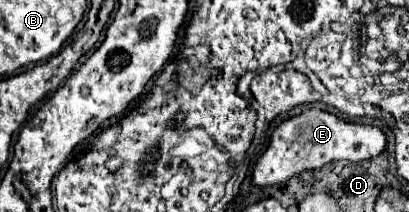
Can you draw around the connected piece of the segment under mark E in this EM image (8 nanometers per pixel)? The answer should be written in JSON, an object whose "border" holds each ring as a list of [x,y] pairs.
{"border":[[[307,109],[301,115],[283,121],[271,135],[271,145],[259,157],[253,171],[253,185],[263,189],[279,185],[297,173],[315,171],[331,161],[367,161],[375,159],[385,151],[385,135],[379,127],[363,123],[347,123],[333,113],[321,109]]]}

